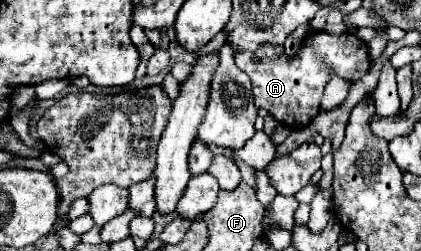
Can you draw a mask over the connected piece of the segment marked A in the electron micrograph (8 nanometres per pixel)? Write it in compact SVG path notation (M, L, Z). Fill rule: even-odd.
M324 31L310 33L304 47L300 47L298 53L292 57L286 55L284 47L272 47L264 43L264 47L258 47L256 53L236 51L234 61L244 73L248 73L252 81L256 107L266 109L274 119L290 129L306 125L310 117L318 115L318 103L332 73L352 83L362 77L362 71L370 69L368 45L364 41L360 41L352 33L328 35ZM254 57L258 57L260 63L254 63Z

